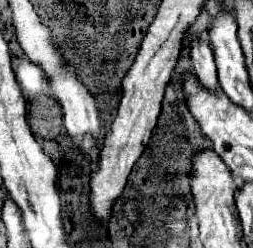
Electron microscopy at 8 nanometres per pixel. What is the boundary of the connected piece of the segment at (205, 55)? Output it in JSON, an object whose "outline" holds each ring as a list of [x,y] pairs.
{"outline":[[[195,38],[195,40],[193,40],[191,60],[193,60],[195,74],[197,74],[199,82],[203,84],[203,88],[209,90],[209,92],[217,92],[217,90],[219,90],[217,66],[215,66],[213,50],[209,48],[209,44],[207,44],[205,40],[201,40],[201,38]]]}

